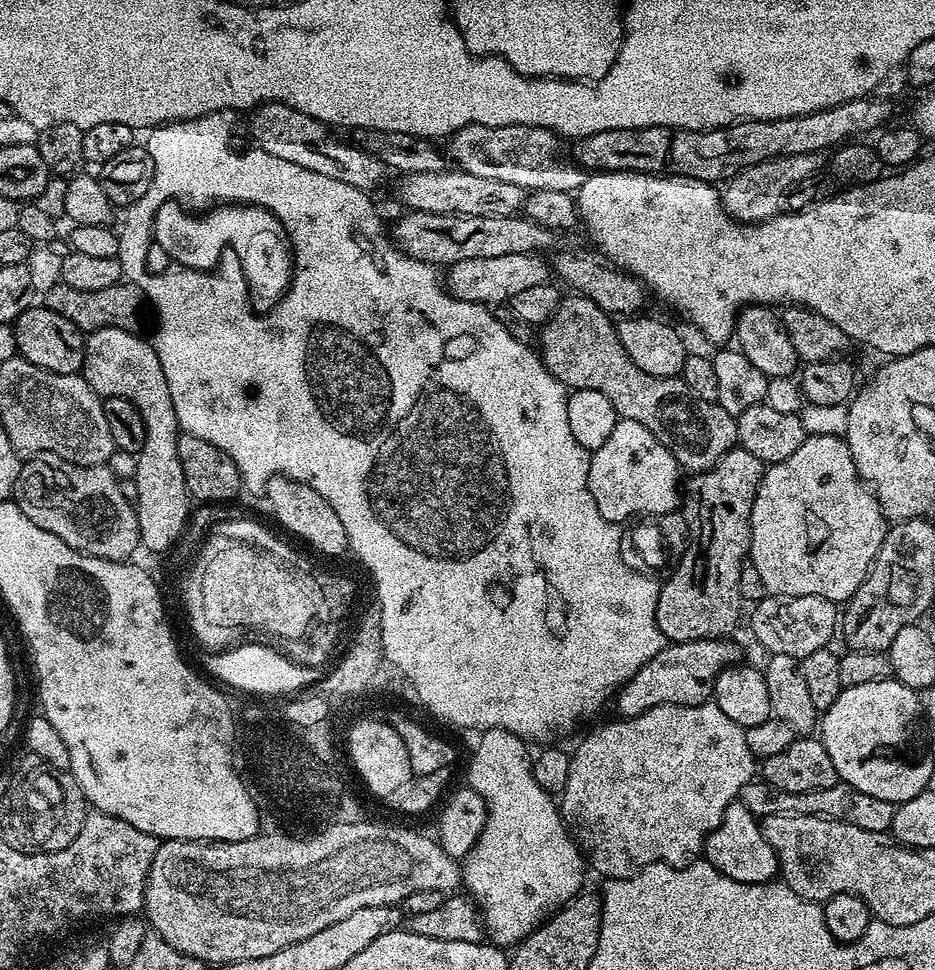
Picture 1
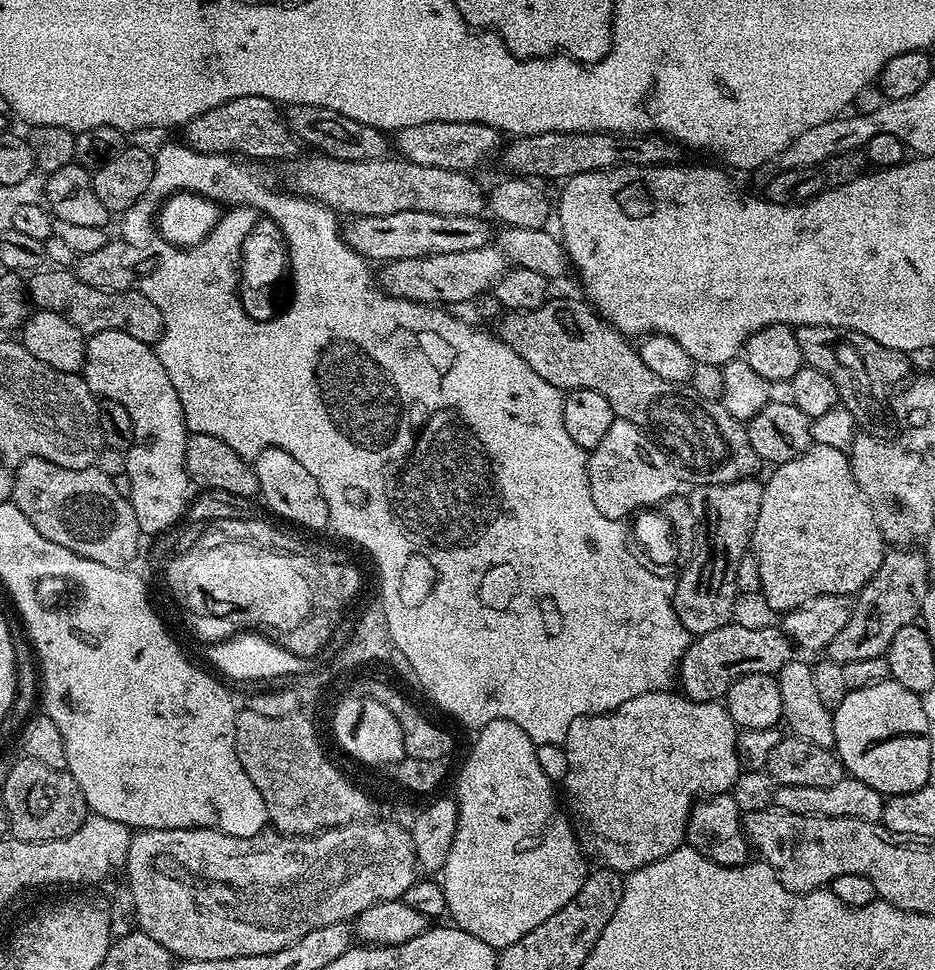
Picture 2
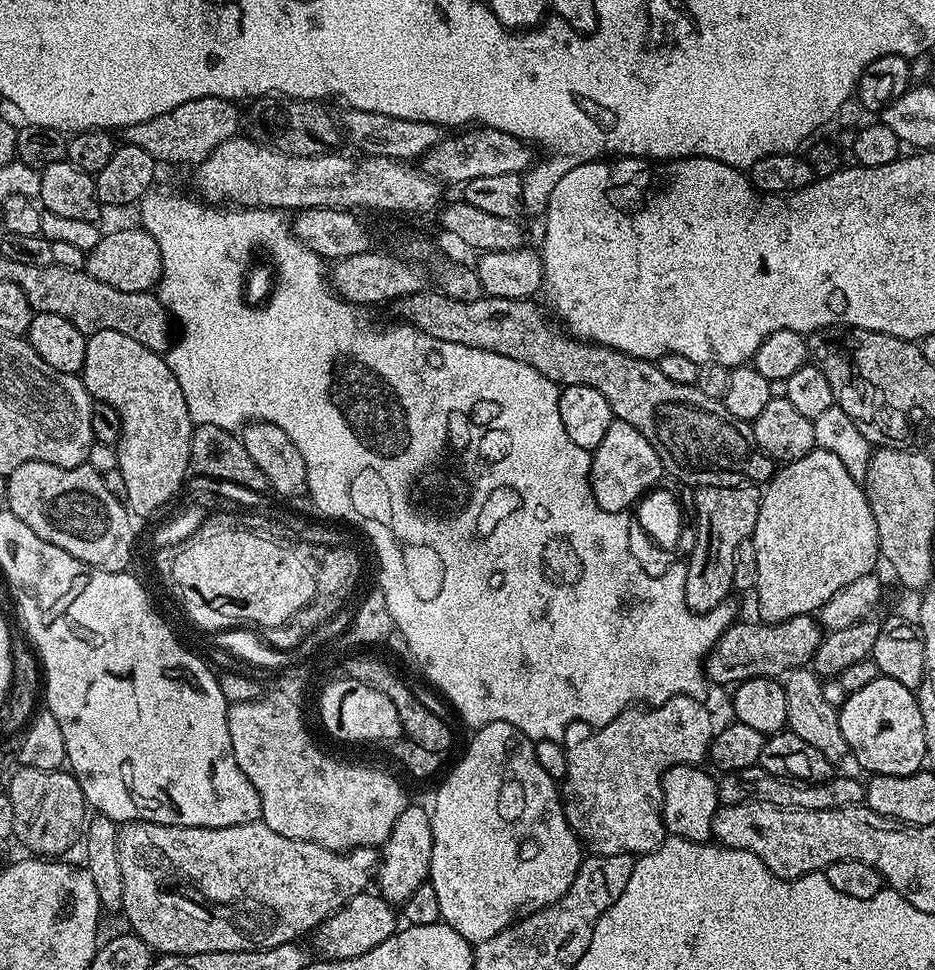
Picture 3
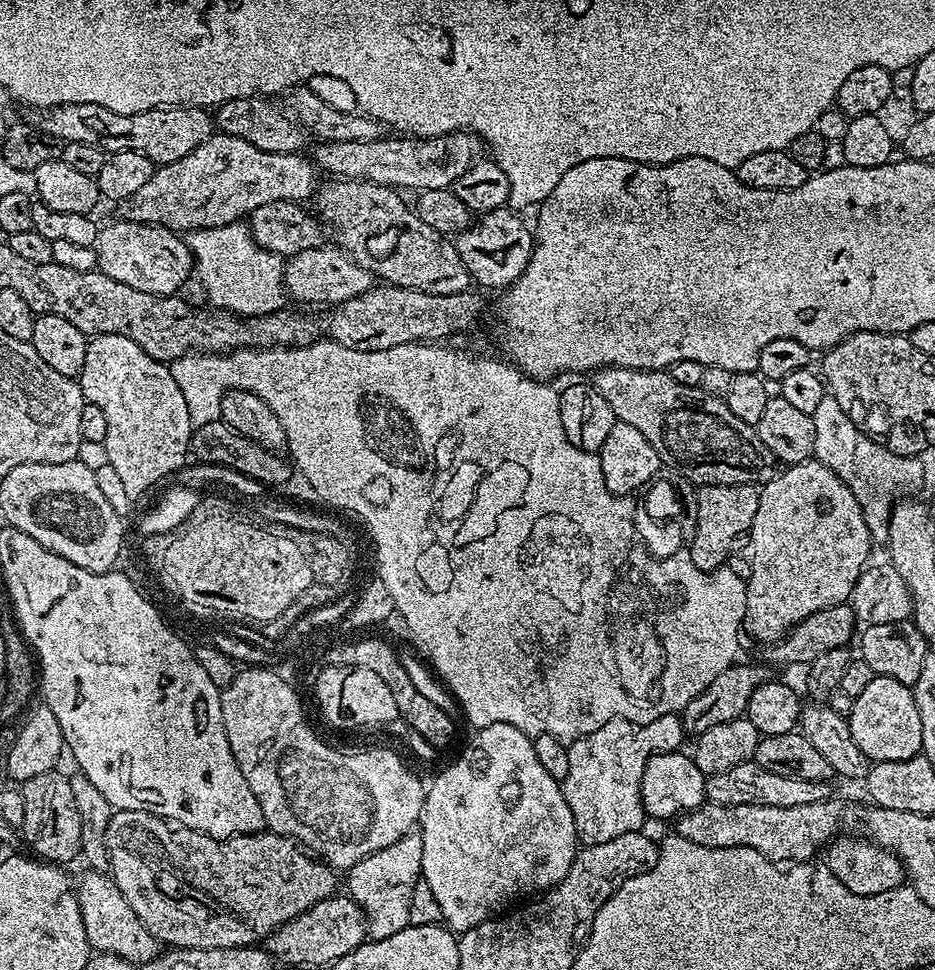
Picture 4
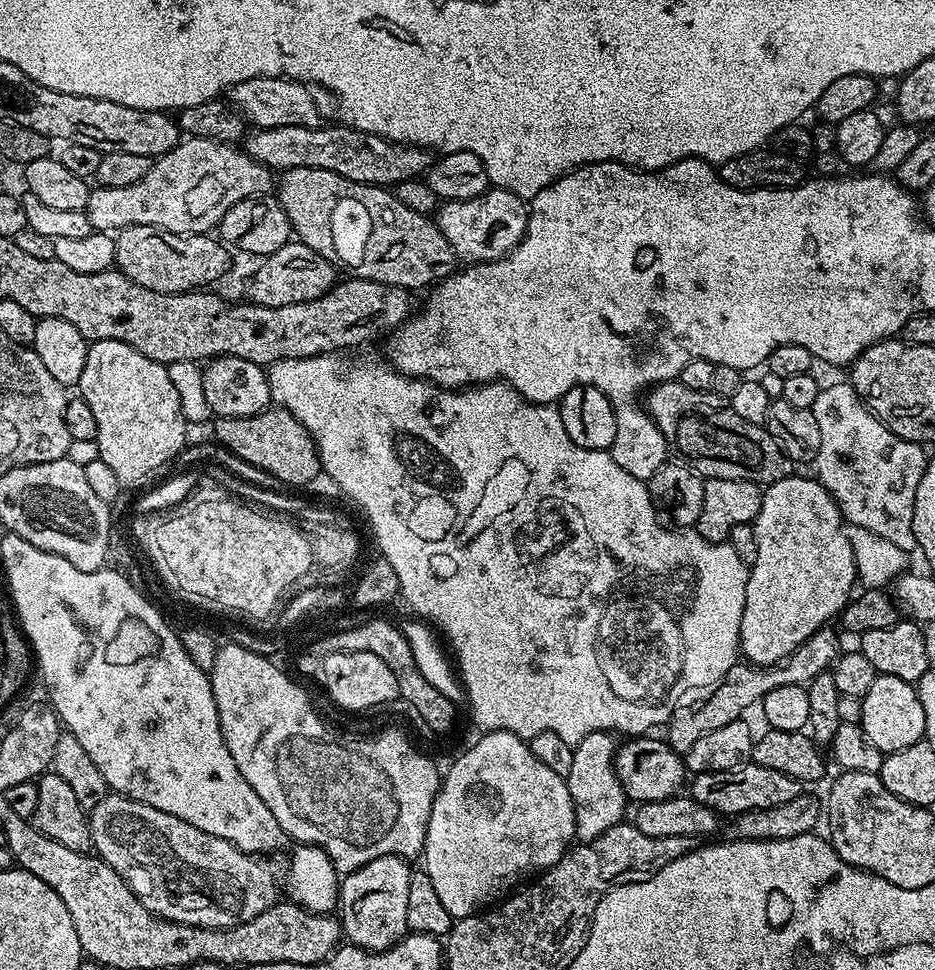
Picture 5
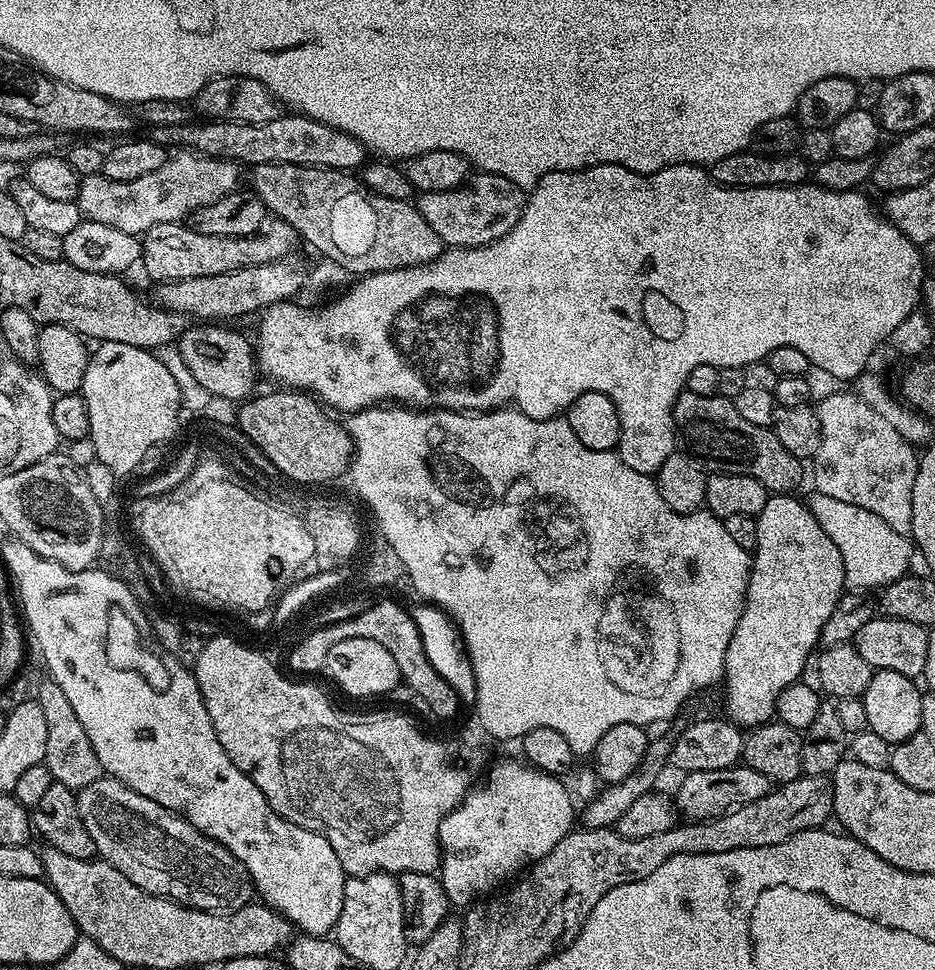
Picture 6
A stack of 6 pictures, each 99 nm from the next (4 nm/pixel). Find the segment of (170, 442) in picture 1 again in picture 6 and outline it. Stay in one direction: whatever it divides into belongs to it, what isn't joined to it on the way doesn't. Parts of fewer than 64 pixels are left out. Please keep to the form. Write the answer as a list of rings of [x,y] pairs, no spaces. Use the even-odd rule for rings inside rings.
[[[105,340],[91,349],[80,392],[90,410],[90,437],[96,459],[106,462],[117,478],[128,476],[148,456],[151,448],[164,444],[180,424],[180,391],[170,370],[162,366],[155,351]]]

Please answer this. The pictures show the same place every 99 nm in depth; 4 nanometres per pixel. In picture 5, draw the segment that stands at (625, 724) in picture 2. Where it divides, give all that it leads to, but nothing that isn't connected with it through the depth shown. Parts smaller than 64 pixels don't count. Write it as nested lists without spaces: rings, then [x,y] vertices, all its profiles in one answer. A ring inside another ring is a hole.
[[[611,732],[586,734],[586,738],[582,738],[582,742],[578,742],[573,747],[574,762],[570,766],[570,774],[566,779],[574,806],[577,841],[587,842],[598,838],[606,834],[610,826],[621,823],[625,819],[624,807],[629,807],[630,801],[624,794],[622,782],[618,782],[617,747],[617,737]]]

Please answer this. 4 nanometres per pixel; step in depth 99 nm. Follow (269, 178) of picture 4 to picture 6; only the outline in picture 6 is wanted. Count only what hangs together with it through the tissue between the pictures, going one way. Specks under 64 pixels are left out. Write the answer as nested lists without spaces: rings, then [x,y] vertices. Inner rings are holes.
[[[176,150],[169,155],[166,162],[162,162],[162,166],[158,166],[158,170],[145,174],[143,178],[134,178],[134,182],[114,182],[103,174],[83,177],[75,202],[83,219],[102,222],[102,226],[114,226],[114,230],[122,230],[131,236],[140,236],[159,224],[187,221],[199,208],[210,206],[218,202],[218,198],[237,191],[239,171],[241,172],[241,169],[233,161],[219,160],[191,150]]]

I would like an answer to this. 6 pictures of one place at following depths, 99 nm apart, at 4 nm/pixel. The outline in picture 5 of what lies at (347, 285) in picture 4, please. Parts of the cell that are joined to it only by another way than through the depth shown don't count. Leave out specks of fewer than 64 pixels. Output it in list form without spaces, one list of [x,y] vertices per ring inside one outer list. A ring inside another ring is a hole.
[[[289,242],[282,246],[282,250],[274,250],[274,254],[263,257],[259,264],[260,269],[253,274],[248,284],[247,299],[262,306],[290,306],[294,302],[310,302],[314,298],[322,298],[322,294],[338,283],[337,265],[299,242]]]

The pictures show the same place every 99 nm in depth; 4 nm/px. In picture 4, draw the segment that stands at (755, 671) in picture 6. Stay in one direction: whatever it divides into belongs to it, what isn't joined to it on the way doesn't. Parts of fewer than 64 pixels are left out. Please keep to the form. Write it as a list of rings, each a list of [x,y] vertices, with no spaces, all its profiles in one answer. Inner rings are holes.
[[[813,458],[801,464],[787,465],[777,471],[770,483],[760,488],[758,514],[747,533],[748,544],[754,550],[752,573],[746,581],[746,614],[744,628],[756,640],[775,642],[782,639],[795,624],[818,610],[845,603],[869,563],[874,541],[862,518],[858,498],[850,494],[850,486]]]

